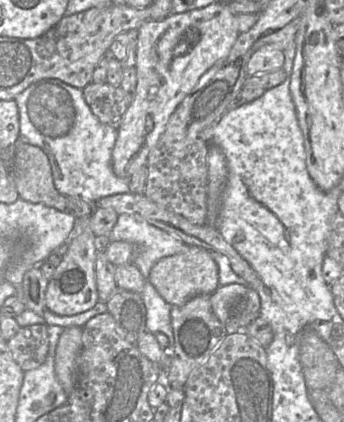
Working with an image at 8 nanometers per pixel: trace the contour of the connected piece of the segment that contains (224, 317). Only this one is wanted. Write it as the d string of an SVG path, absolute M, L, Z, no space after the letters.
M246 285L219 286L210 294L211 308L228 334L245 331L260 316L258 292Z

